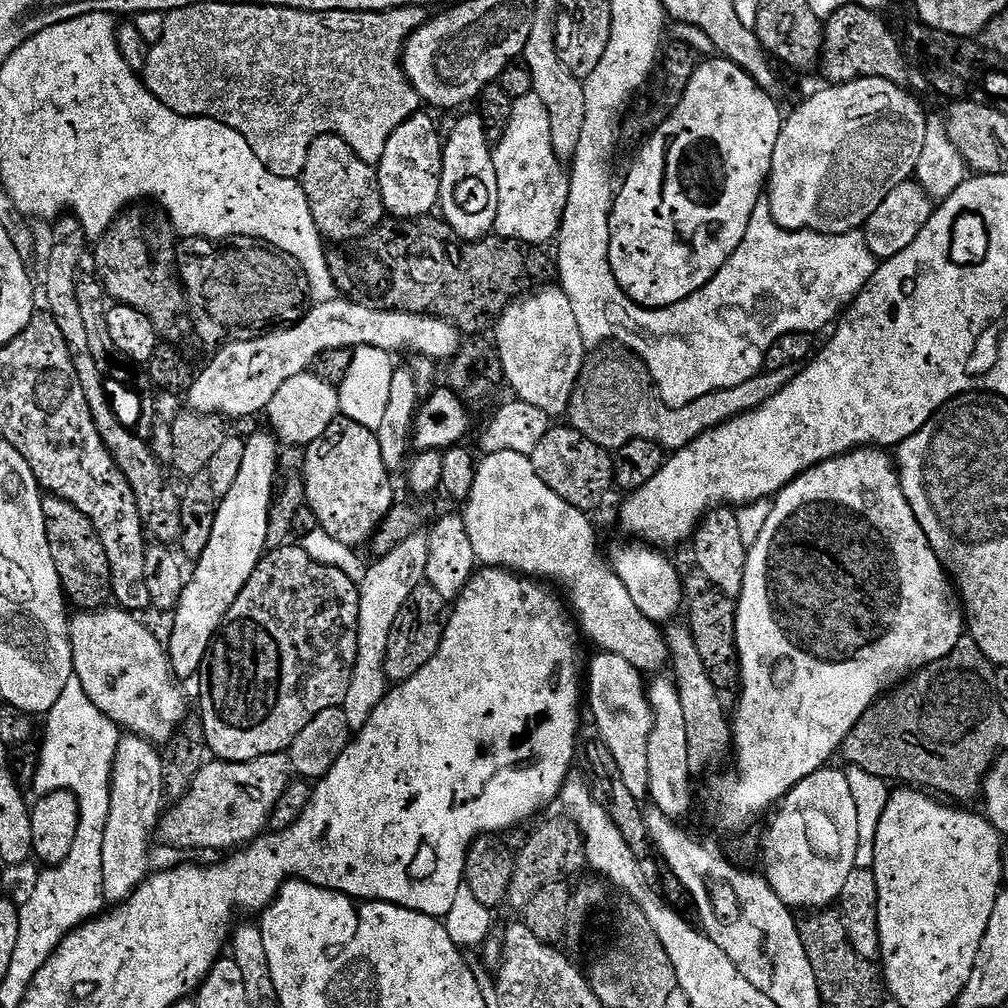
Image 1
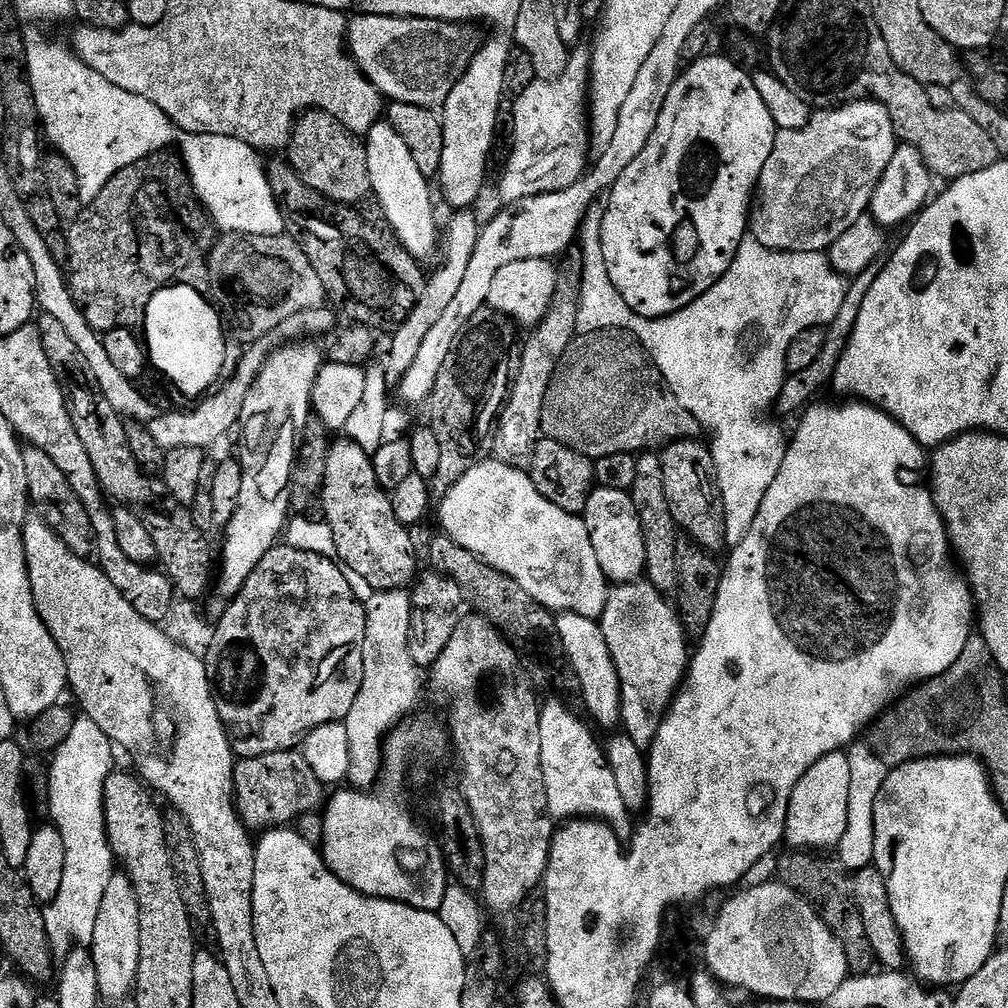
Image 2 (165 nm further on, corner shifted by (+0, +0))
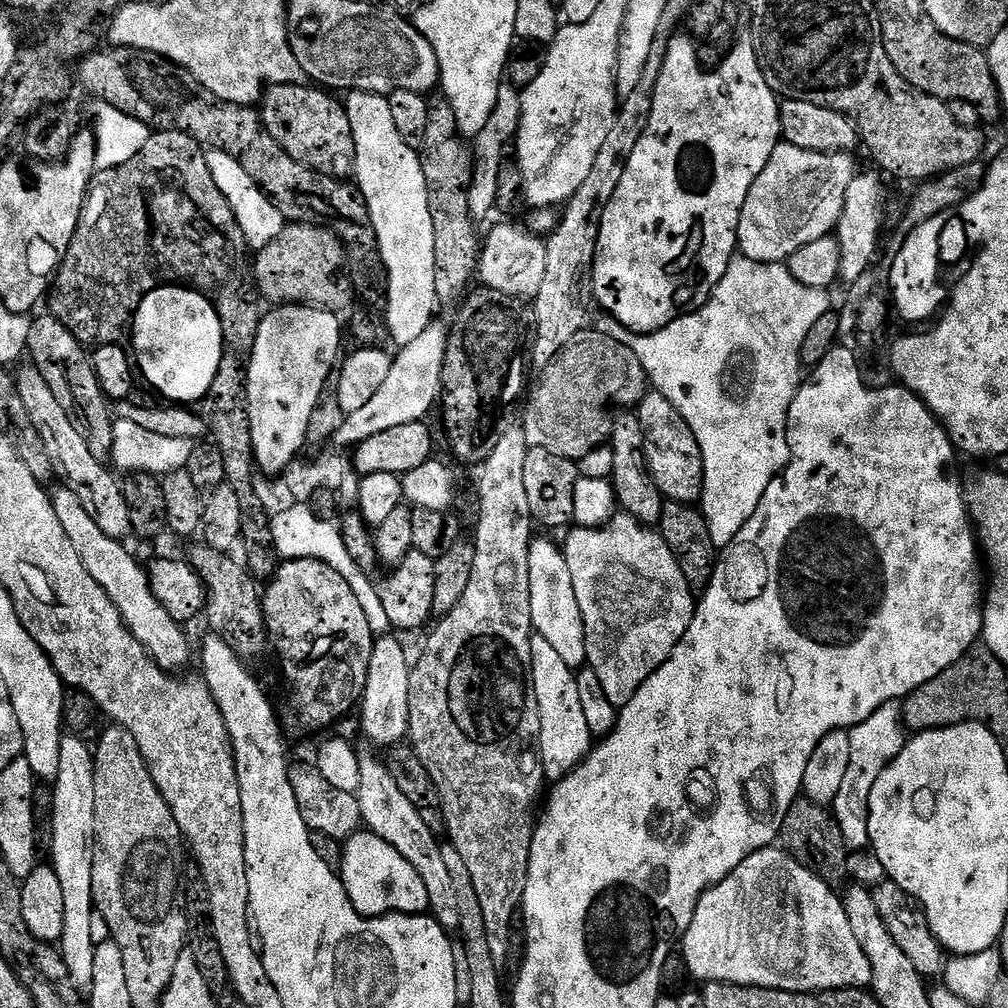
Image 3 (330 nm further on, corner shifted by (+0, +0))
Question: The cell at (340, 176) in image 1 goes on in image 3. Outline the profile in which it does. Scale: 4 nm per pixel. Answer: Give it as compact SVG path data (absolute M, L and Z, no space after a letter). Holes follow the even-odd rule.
M311 83L302 84L273 84L265 91L262 103L258 111L263 120L270 138L290 154L298 162L302 162L307 168L314 169L321 176L335 176L348 178L356 170L356 147L354 146L354 130L350 130L350 118L348 109L343 103L335 100L331 91Z

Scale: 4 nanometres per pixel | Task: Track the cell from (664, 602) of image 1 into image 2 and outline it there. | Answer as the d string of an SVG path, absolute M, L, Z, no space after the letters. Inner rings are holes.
M593 487L582 513L598 566L602 566L604 577L613 585L631 584L645 575L646 542L642 534L642 522L631 495L622 490Z

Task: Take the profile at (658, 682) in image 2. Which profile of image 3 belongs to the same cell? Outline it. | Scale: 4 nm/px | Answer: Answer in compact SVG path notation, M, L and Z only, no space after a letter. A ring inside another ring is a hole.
M617 514L602 528L576 526L568 534L564 544L562 543L562 551L566 558L566 566L570 566L570 578L574 578L574 594L578 598L578 610L582 610L586 664L591 672L598 674L598 682L602 682L602 690L606 690L606 698L610 698L612 705L619 710L625 708L632 701L637 690L672 657L673 650L678 646L678 642L682 642L682 638L694 618L698 600L694 595L694 589L686 582L686 574L682 574L682 566L678 566L676 555L670 550L670 546L664 541L663 536L660 535L659 531L639 524L634 517L627 514Z

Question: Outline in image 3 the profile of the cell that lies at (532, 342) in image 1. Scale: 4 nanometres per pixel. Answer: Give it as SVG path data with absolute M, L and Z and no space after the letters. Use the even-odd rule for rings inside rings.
M516 222L496 224L485 235L480 249L478 280L483 287L502 290L517 298L534 298L542 286L546 274L546 243L537 233L520 228Z

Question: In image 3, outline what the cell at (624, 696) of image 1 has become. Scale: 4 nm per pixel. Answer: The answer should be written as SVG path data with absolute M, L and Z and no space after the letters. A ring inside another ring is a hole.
M533 539L528 548L530 558L530 610L532 611L533 629L554 646L554 651L573 670L580 670L586 664L586 646L584 645L584 623L582 610L578 610L578 598L574 594L574 578L570 578L570 566L566 566L566 558L559 547L556 548L548 540Z

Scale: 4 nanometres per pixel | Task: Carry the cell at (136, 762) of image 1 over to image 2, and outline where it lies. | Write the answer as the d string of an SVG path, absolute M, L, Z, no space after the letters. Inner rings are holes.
M114 874L110 886L106 886L106 898L98 910L98 922L94 922L94 938L90 951L94 958L94 970L98 970L98 990L101 1001L116 1004L133 995L142 946L140 907L134 886L126 874Z

